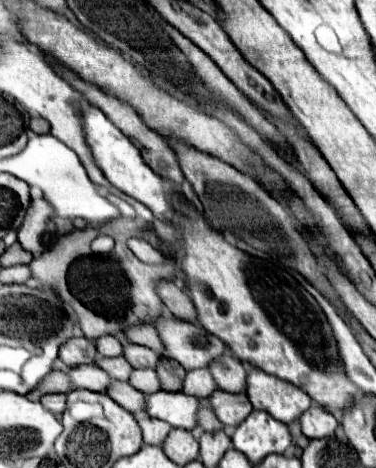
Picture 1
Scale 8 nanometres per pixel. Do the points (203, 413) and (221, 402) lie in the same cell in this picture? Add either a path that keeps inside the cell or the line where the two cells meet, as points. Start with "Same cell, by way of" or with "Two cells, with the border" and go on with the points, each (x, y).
Two cells, with the border (211, 407), (213, 409), (213, 412), (215, 413), (215, 416), (222, 422), (222, 425), (225, 426)

